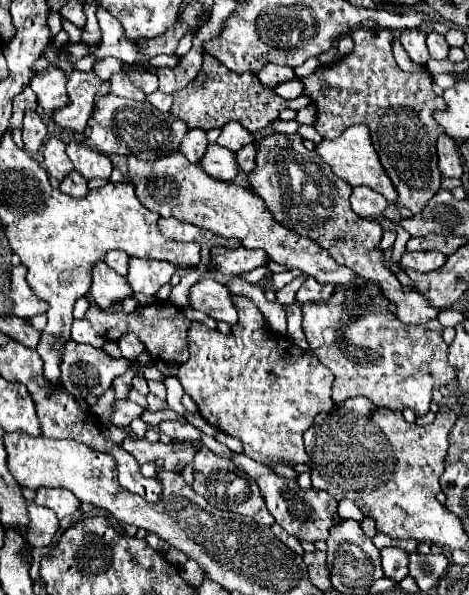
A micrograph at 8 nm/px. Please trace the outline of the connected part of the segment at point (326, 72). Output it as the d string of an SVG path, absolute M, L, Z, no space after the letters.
M356 28L350 32L354 40L354 50L330 66L316 68L314 74L300 78L304 84L304 96L310 98L310 106L314 106L314 128L322 138L336 138L344 132L344 128L352 124L366 124L370 128L372 144L380 156L380 162L394 182L398 190L398 206L406 206L412 214L420 214L426 202L438 192L440 188L440 170L436 166L436 138L444 134L444 130L434 122L434 112L446 110L444 98L434 92L434 82L428 72L404 72L398 68L392 56L392 32L390 30L376 30L376 28Z

